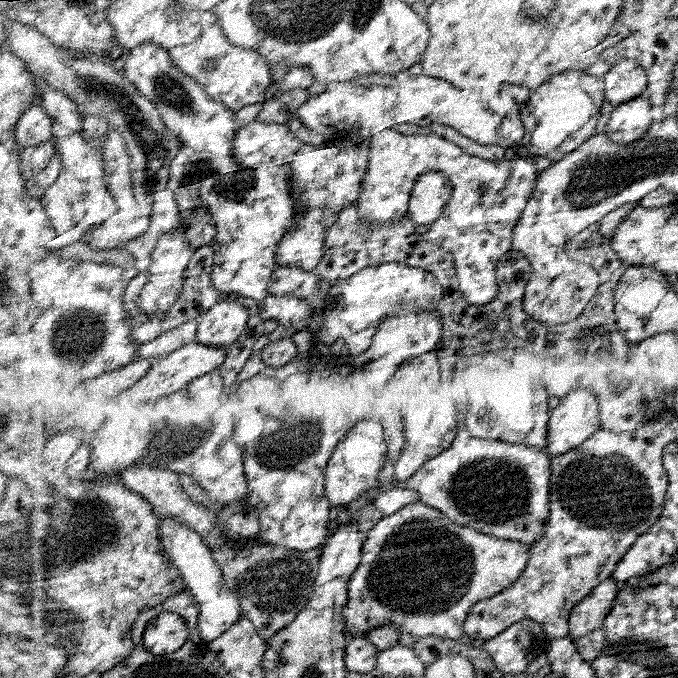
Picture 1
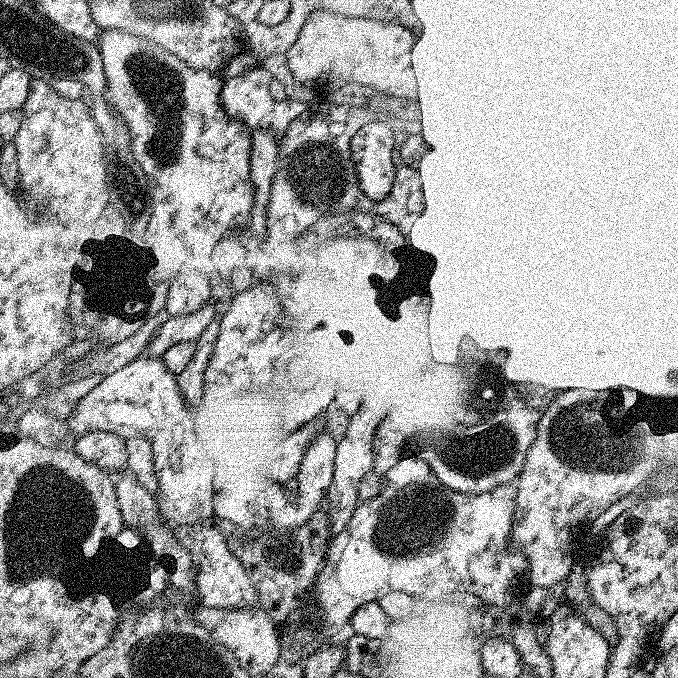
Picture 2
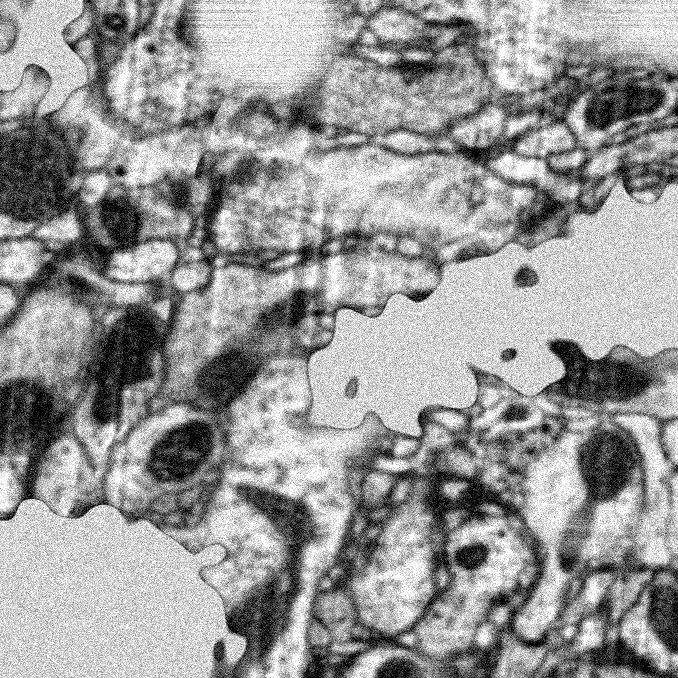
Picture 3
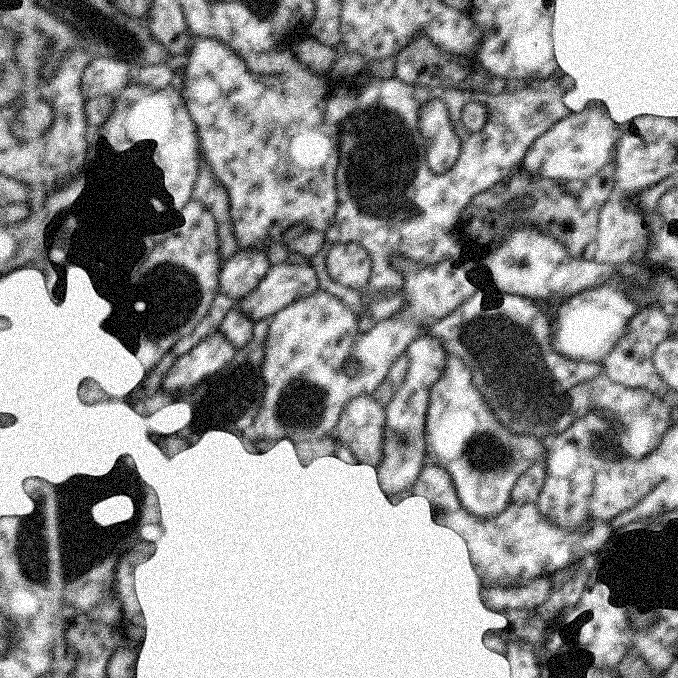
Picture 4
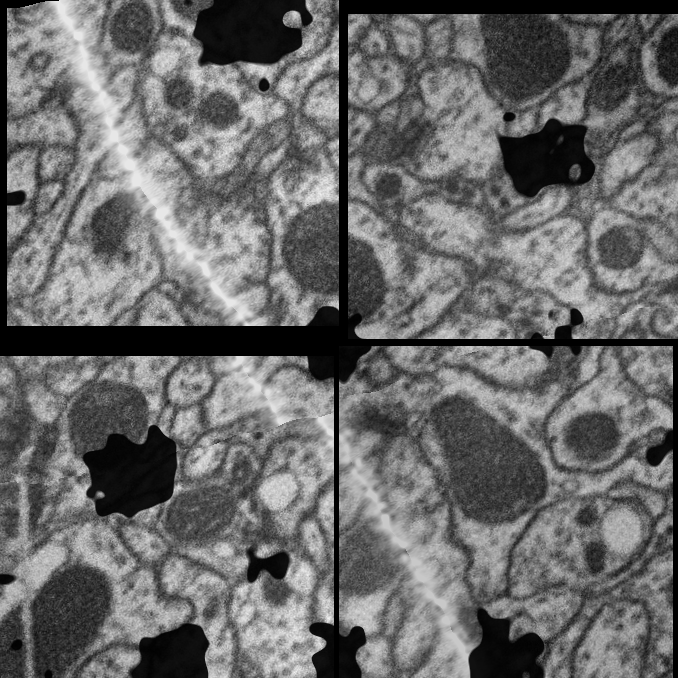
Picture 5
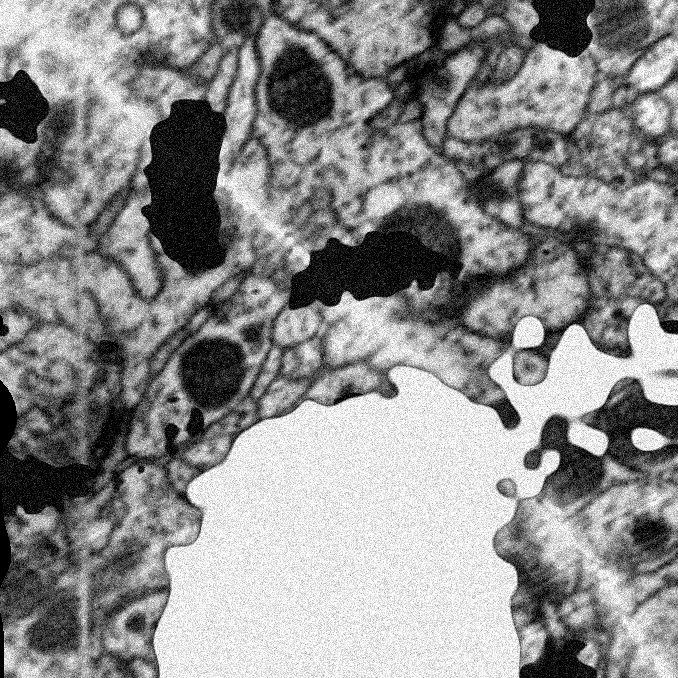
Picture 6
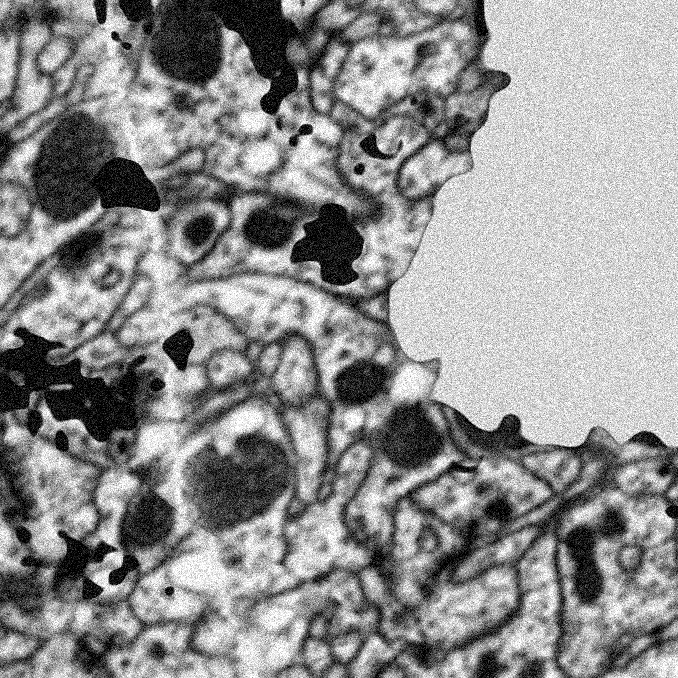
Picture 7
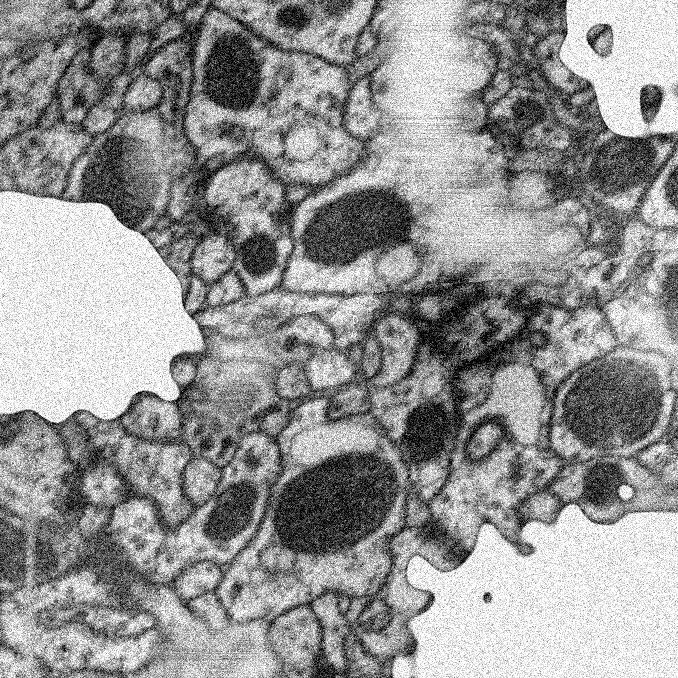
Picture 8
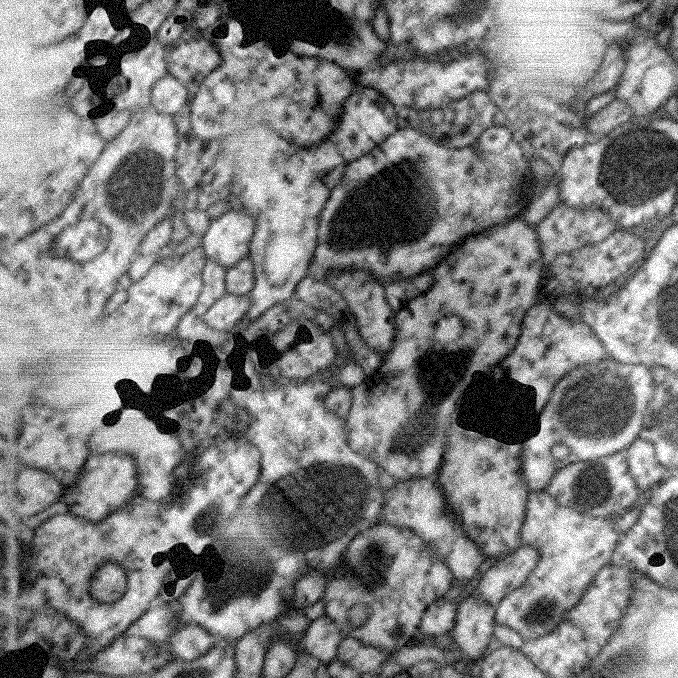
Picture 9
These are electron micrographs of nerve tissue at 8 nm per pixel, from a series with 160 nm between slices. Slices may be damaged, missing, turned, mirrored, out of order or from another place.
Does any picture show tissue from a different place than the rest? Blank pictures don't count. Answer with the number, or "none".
3

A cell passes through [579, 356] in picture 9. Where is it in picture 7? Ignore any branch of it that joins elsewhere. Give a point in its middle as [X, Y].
[386, 386]

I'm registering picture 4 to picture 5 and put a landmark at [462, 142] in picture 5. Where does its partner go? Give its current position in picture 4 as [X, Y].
[501, 18]

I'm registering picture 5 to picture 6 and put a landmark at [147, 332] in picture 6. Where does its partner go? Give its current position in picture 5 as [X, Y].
[42, 386]

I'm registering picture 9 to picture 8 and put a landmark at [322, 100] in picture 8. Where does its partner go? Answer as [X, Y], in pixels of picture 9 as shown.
[340, 98]

